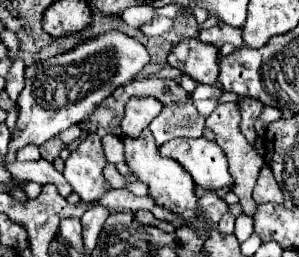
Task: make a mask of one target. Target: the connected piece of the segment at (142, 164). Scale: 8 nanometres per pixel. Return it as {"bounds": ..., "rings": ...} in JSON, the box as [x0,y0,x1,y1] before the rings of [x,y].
{"bounds":[124,128,198,222],"rings":[[[146,128],[138,138],[124,138],[124,148],[126,148],[126,164],[132,168],[132,172],[150,186],[150,196],[160,204],[166,206],[168,210],[176,212],[182,216],[184,222],[194,220],[194,212],[198,208],[198,200],[194,196],[194,180],[192,176],[172,158],[164,158],[158,152],[158,146],[154,144],[152,132]]]}

